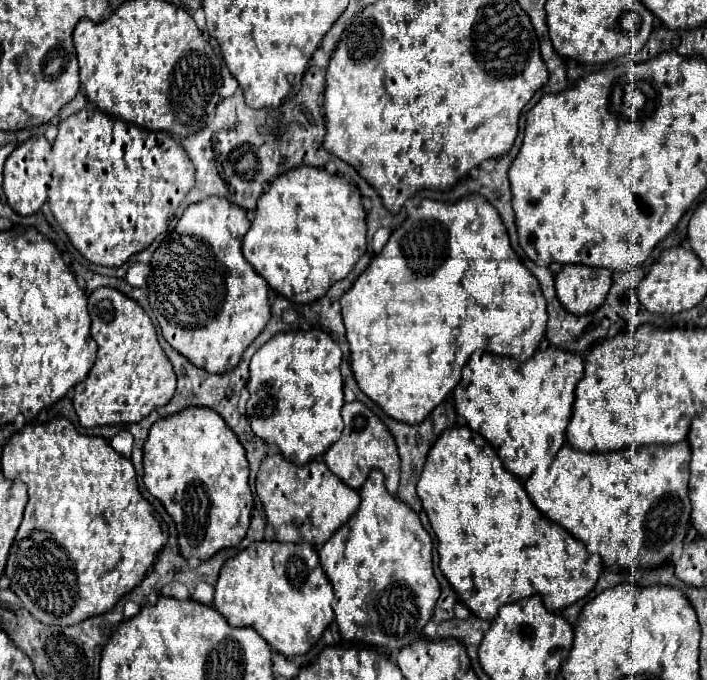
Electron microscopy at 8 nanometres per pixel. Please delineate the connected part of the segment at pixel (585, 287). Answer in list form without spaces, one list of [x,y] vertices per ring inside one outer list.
[[[563,266],[555,276],[555,292],[567,312],[577,316],[597,310],[611,288],[611,272],[589,266]]]

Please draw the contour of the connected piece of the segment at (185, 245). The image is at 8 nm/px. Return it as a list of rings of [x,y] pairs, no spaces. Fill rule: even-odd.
[[[211,196],[199,200],[183,212],[175,230],[163,240],[151,260],[151,274],[147,284],[149,304],[157,316],[163,338],[171,344],[171,348],[175,348],[175,352],[183,354],[191,364],[211,374],[233,370],[247,346],[257,338],[257,334],[261,334],[271,318],[267,296],[269,284],[241,254],[241,242],[249,226],[251,220],[247,218],[247,212],[227,198]]]

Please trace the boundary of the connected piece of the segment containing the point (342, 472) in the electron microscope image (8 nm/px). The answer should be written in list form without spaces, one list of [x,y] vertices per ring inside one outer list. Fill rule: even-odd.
[[[359,400],[345,404],[343,410],[343,434],[341,438],[325,452],[325,464],[329,466],[329,470],[343,480],[349,488],[359,490],[365,480],[369,478],[371,470],[381,470],[385,476],[385,486],[389,490],[389,494],[397,496],[397,484],[399,484],[399,454],[397,454],[397,446],[395,440],[391,436],[391,432],[385,428],[385,424]]]

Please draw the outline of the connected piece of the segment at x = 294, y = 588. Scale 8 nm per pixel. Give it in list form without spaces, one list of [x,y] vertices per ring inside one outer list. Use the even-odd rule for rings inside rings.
[[[277,540],[271,542],[253,542],[247,550],[239,552],[235,558],[223,564],[219,580],[215,584],[215,602],[213,606],[229,620],[229,624],[245,626],[257,630],[265,642],[285,658],[301,656],[309,652],[319,638],[323,636],[325,628],[333,620],[333,588],[319,564],[319,556],[311,544],[281,544]]]

